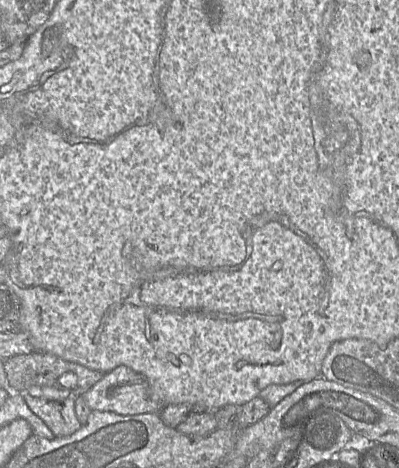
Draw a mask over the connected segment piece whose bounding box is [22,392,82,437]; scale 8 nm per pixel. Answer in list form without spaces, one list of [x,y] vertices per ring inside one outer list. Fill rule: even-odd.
[[[63,392],[63,398],[53,400],[29,393],[22,394],[24,401],[53,432],[55,437],[66,437],[82,426],[75,413],[74,395]]]

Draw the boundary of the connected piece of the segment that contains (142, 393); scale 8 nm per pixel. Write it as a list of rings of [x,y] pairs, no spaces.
[[[124,365],[106,373],[82,397],[91,411],[113,412],[123,416],[159,414],[162,409],[150,399],[146,380]]]

